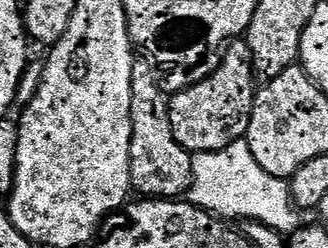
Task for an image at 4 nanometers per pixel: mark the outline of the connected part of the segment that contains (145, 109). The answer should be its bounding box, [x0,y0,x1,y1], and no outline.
[130,58,193,200]

